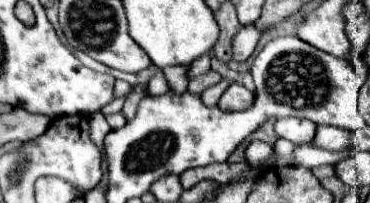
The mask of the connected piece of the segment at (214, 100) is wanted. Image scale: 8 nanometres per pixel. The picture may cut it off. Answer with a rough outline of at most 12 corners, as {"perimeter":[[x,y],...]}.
{"perimeter":[[220,80],[202,94],[204,104],[216,106],[230,80]]}

